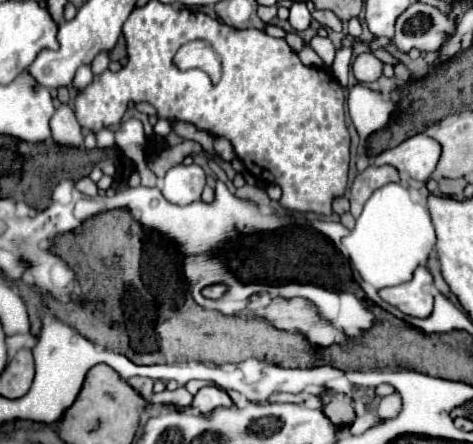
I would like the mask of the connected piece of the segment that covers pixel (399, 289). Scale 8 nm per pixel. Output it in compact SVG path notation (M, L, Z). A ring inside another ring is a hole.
M420 266L410 282L392 288L382 288L378 290L378 296L390 306L398 308L402 314L414 318L428 318L432 314L432 294L426 292L426 286L430 284L432 284L430 270L426 266Z

